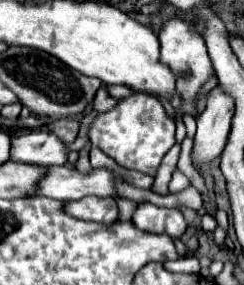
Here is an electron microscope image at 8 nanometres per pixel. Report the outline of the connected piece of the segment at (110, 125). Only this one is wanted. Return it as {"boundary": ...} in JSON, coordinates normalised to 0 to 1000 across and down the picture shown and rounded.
{"boundary":[[[537,330],[488,351],[488,365],[463,386],[406,400],[373,428],[365,491],[381,512],[455,547],[488,582],[635,618],[668,547],[717,505],[717,428],[635,337]]]}

